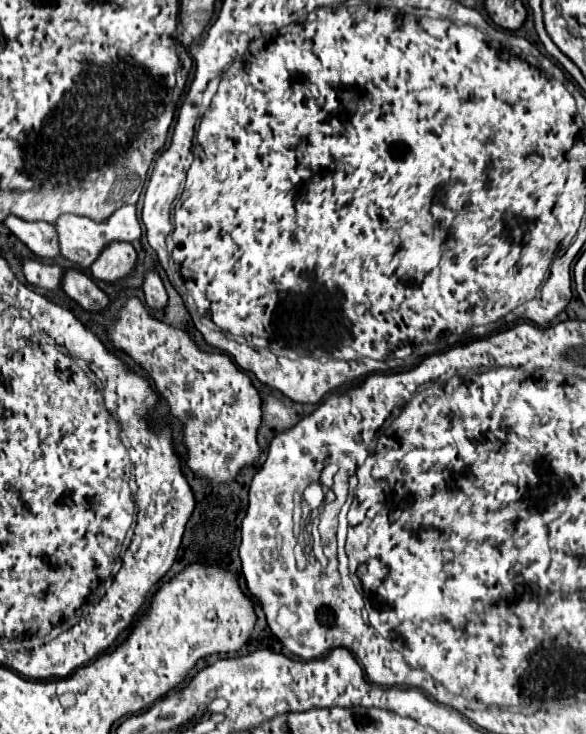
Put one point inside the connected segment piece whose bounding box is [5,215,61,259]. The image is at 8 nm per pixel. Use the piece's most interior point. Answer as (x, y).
(41, 238)

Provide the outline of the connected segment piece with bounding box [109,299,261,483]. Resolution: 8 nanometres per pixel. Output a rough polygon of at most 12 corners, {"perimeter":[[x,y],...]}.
{"perimeter":[[127,299],[109,339],[183,423],[213,483],[257,461],[247,373]]}

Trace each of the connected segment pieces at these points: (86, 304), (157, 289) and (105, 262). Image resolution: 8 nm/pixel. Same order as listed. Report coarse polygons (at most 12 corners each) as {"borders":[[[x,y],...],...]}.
{"borders":[[[65,271],[63,291],[85,311],[105,311],[109,297],[79,271]],[[155,271],[145,273],[143,291],[151,309],[165,309],[167,291]],[[111,243],[91,265],[95,279],[115,283],[133,275],[137,251]]]}

